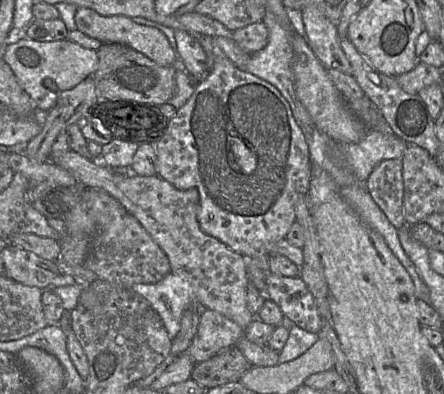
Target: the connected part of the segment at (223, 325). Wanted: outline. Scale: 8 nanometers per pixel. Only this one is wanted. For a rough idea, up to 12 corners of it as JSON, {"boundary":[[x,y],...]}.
{"boundary":[[203,310],[186,351],[197,364],[243,337],[238,324]]}

